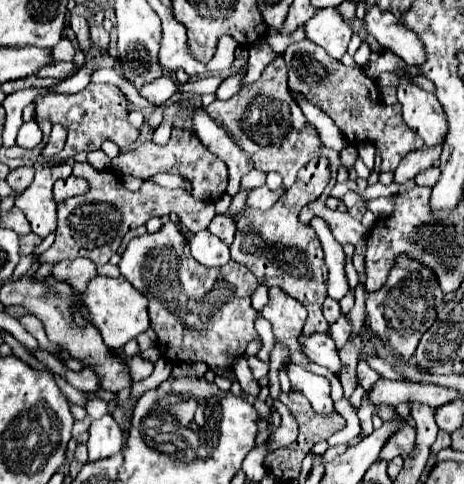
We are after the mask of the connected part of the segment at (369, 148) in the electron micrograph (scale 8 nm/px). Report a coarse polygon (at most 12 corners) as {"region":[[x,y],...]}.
{"region":[[361,143],[358,154],[373,170],[376,149],[371,143]]}

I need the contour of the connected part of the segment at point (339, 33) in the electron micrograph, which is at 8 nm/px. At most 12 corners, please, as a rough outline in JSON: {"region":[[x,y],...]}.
{"region":[[334,7],[318,9],[304,33],[340,59],[352,27]]}

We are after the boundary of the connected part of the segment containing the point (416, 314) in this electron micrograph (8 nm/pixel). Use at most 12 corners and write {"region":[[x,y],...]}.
{"region":[[396,257],[368,293],[370,327],[404,359],[436,321],[434,271]]}

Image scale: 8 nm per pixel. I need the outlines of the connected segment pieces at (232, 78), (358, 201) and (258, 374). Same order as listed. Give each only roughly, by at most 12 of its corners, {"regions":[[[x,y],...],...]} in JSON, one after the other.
{"regions":[[[244,73],[228,75],[218,87],[218,99],[230,99],[240,91]],[[356,191],[342,197],[348,213],[360,221],[366,211],[364,201]],[[256,357],[248,359],[254,379],[268,375],[268,365]]]}

